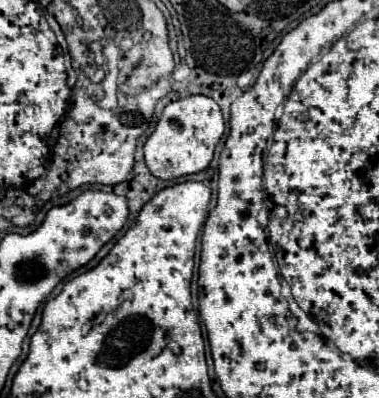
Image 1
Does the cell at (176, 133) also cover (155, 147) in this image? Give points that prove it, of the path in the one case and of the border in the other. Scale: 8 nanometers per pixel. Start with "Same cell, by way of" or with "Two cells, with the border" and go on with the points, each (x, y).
Same cell, by way of (162, 135)

